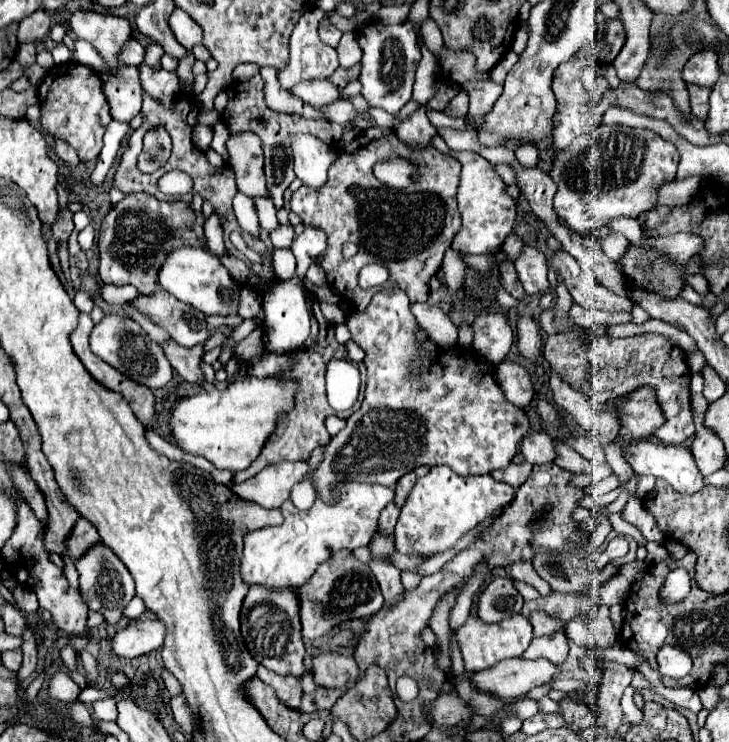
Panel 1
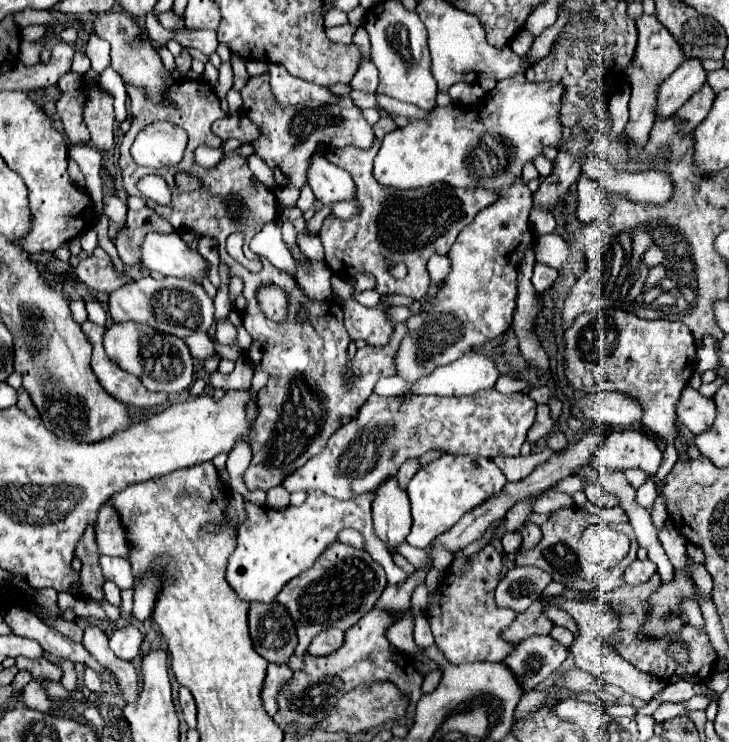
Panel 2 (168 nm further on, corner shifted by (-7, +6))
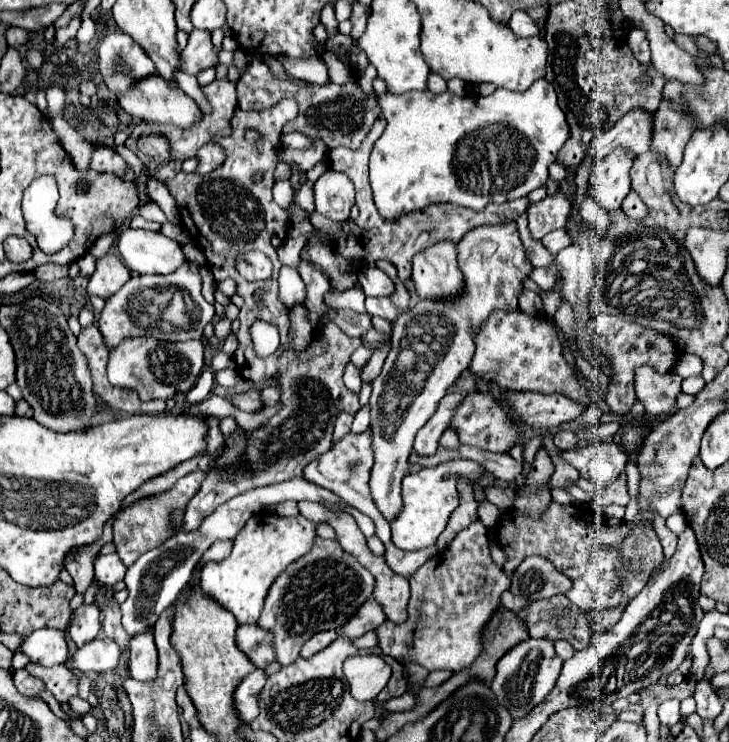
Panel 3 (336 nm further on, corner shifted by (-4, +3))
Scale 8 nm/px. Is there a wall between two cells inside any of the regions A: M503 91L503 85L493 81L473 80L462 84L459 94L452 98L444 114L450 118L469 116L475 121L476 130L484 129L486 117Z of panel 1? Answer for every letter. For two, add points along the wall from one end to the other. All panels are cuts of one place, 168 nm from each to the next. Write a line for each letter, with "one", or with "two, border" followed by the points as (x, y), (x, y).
A: two, border (461, 89), (464, 89), (469, 97), (466, 114)

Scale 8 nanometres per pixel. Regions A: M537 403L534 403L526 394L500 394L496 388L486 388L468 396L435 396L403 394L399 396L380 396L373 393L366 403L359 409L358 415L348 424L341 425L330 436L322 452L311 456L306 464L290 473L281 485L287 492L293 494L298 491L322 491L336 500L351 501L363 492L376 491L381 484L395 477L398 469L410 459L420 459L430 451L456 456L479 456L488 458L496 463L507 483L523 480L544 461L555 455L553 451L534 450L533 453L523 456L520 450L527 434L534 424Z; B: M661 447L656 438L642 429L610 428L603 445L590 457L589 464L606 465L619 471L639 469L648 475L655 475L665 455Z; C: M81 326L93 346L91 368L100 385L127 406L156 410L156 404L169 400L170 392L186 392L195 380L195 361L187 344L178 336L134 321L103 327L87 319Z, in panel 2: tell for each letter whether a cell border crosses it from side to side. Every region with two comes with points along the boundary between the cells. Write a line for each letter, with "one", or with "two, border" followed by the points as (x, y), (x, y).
A: two, border (519, 455), (497, 455), (492, 459)
B: one
C: two, border (105, 327), (102, 332), (105, 353), (125, 371), (133, 373), (148, 389), (169, 396)

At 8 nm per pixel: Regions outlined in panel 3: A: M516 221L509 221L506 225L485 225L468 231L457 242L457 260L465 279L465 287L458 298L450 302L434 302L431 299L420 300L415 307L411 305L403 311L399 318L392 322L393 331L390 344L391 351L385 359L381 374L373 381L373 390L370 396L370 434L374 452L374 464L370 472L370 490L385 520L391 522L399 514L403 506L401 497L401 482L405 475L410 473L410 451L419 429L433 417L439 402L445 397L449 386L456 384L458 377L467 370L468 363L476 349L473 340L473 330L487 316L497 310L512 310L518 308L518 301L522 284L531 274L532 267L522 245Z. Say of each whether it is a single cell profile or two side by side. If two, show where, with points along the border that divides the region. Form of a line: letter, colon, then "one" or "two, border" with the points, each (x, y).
A: one

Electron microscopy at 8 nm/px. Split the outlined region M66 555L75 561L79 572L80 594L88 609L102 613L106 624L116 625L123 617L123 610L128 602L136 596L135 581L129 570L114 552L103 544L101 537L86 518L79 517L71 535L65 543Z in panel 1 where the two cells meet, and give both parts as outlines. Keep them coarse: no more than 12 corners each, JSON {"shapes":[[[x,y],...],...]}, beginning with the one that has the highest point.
{"shapes":[[[79,517],[65,543],[66,555],[79,559],[101,537]],[[103,543],[74,559],[80,594],[106,624],[136,596],[134,578]]]}

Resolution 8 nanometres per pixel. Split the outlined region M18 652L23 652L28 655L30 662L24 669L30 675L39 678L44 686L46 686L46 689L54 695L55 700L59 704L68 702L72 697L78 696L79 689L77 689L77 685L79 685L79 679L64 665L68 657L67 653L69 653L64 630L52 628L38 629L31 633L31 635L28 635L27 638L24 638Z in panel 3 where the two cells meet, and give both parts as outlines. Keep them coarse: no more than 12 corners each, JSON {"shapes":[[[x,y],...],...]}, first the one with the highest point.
{"shapes":[[[38,629],[18,652],[45,667],[64,664],[65,631]],[[64,664],[24,669],[59,704],[78,696],[79,679]]]}

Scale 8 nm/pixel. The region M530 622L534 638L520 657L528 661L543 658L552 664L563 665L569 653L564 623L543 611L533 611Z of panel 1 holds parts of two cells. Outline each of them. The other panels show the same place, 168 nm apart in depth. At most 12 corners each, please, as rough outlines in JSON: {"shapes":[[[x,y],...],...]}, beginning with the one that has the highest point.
{"shapes":[[[533,611],[530,616],[534,637],[565,631],[564,623]],[[564,631],[534,637],[520,657],[563,665],[568,653]]]}

